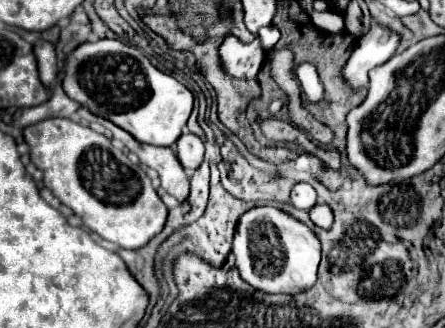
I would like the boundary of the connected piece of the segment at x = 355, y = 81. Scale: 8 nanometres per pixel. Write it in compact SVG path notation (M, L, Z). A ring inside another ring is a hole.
M372 21L372 27L366 35L356 43L350 59L342 67L342 79L348 83L352 91L360 91L368 87L368 73L386 63L396 51L398 35L380 27Z

